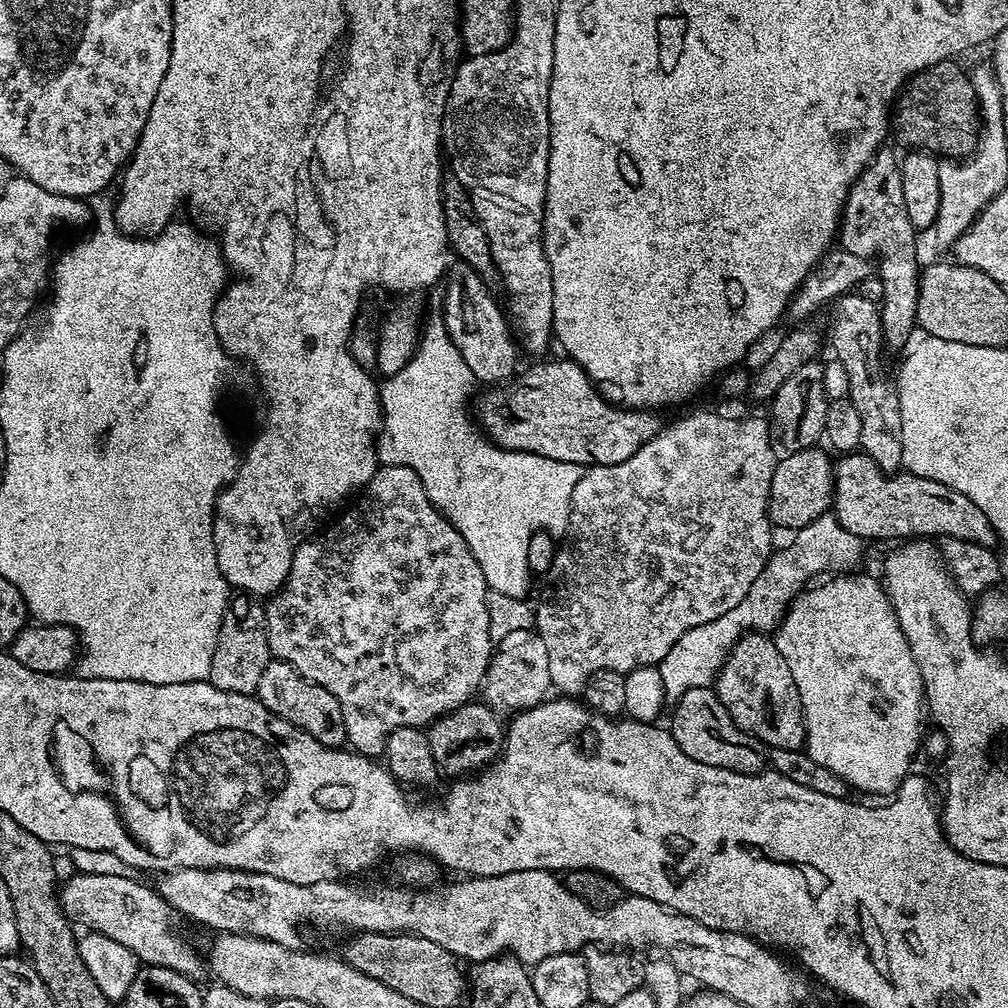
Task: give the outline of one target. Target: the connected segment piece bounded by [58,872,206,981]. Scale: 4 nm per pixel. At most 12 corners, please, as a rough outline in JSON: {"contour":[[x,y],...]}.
{"contour":[[112,872],[63,881],[69,921],[141,965],[199,981],[206,964],[151,883]]}

